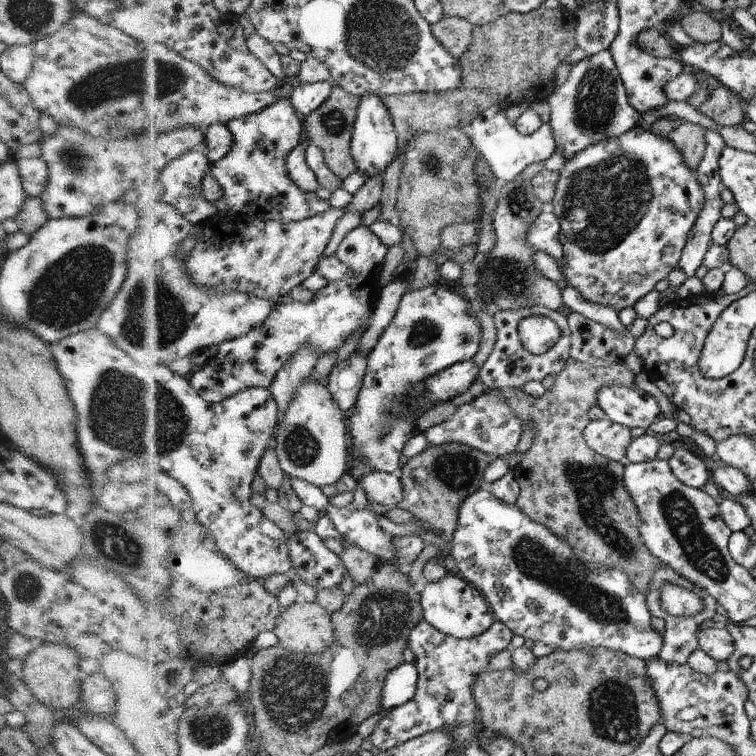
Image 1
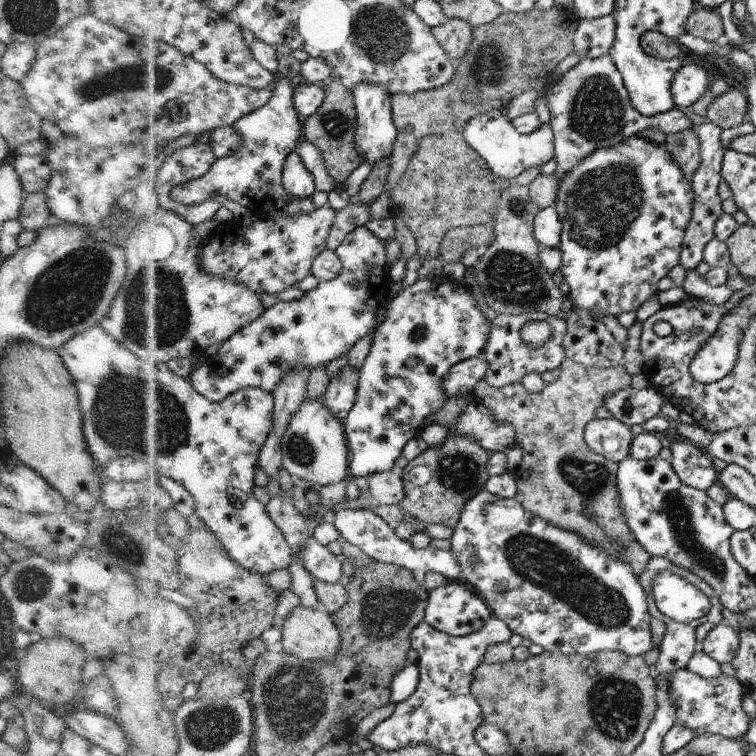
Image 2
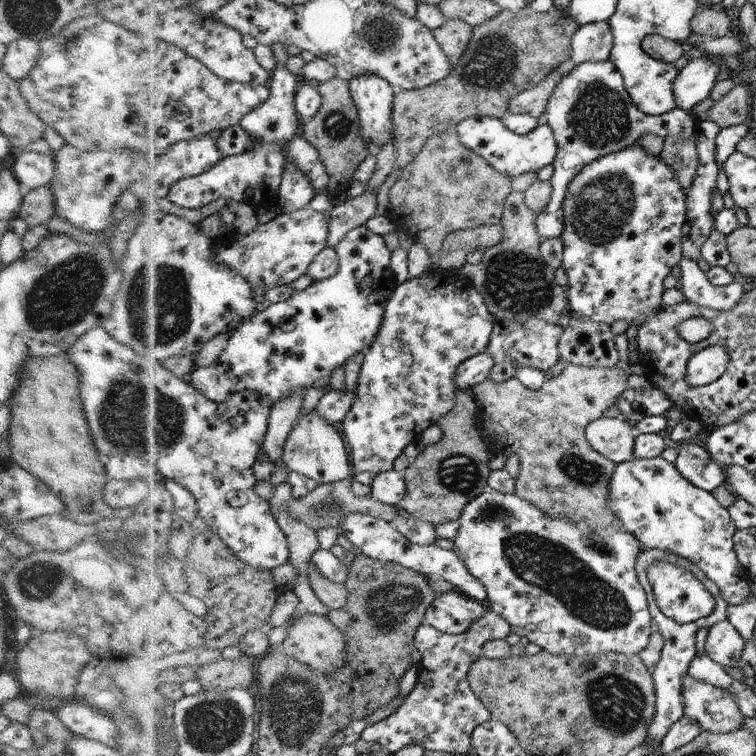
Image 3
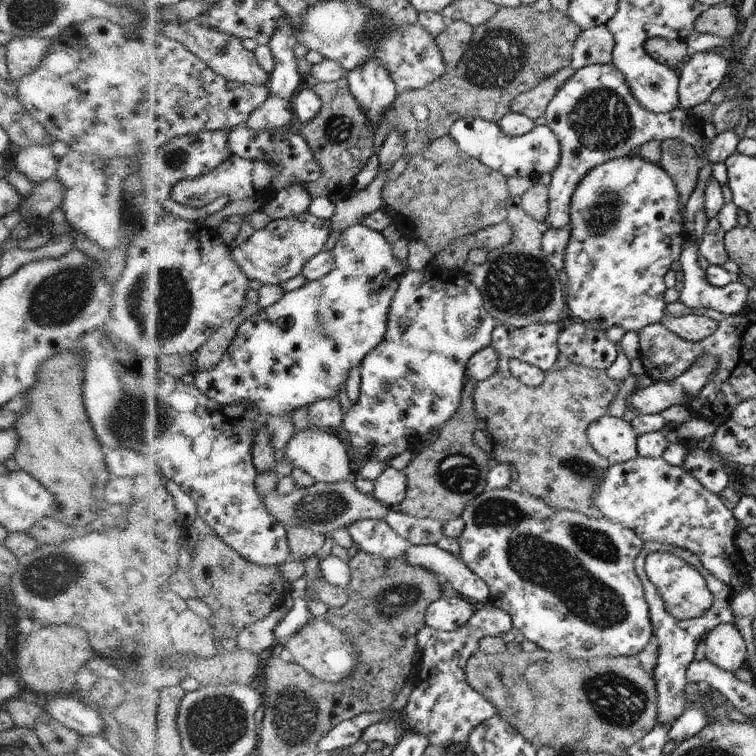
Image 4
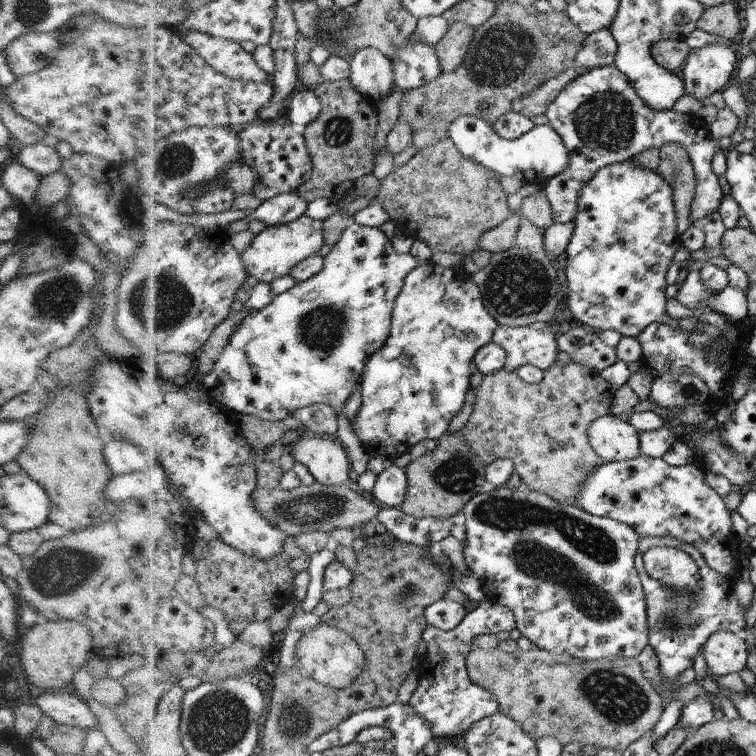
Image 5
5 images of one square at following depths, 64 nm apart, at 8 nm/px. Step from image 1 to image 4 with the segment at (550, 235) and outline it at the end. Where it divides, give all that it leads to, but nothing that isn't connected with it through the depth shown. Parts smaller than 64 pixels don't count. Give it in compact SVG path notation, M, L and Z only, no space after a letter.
M614 63L593 64L575 69L573 74L564 81L554 98L550 99L545 112L546 124L548 128L553 129L557 139L561 143L561 159L558 161L557 167L551 172L549 182L549 213L543 220L550 229L561 229L569 224L569 208L573 196L573 190L580 183L581 178L594 167L603 162L612 160L616 157L632 154L640 148L642 144L649 140L670 140L678 139L682 142L690 143L695 151L698 152L698 160L700 165L706 163L724 163L730 155L737 152L737 143L741 142L740 137L730 129L716 135L716 138L705 144L702 141L704 136L703 124L701 120L696 118L691 110L684 108L675 108L667 113L653 113L641 107L629 88L628 82L625 80L624 73L614 66Z

